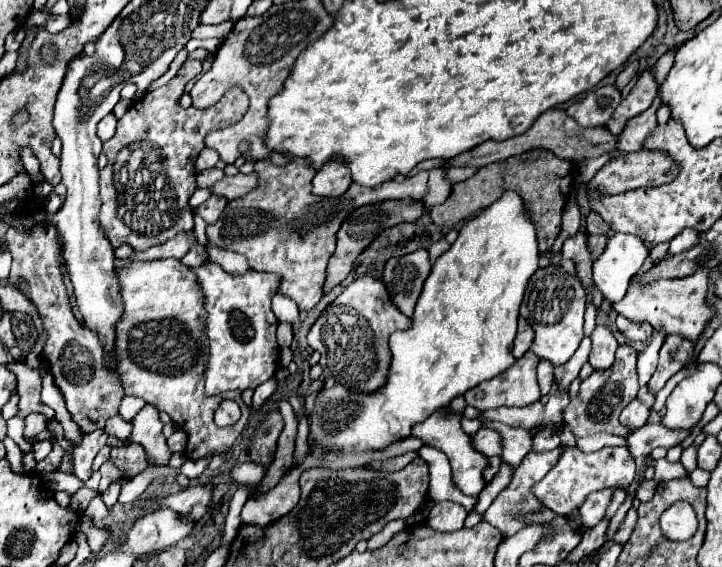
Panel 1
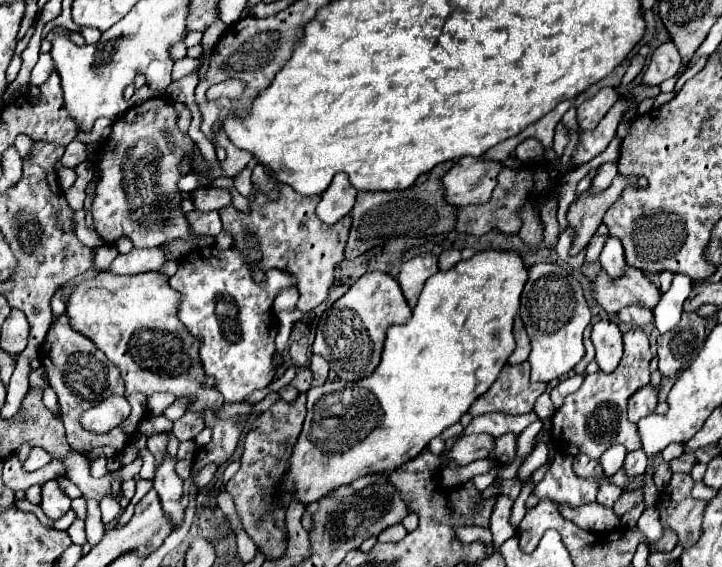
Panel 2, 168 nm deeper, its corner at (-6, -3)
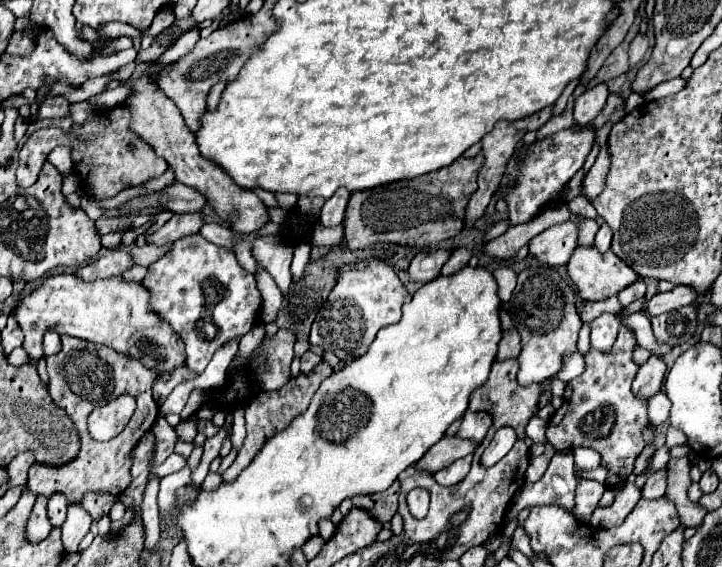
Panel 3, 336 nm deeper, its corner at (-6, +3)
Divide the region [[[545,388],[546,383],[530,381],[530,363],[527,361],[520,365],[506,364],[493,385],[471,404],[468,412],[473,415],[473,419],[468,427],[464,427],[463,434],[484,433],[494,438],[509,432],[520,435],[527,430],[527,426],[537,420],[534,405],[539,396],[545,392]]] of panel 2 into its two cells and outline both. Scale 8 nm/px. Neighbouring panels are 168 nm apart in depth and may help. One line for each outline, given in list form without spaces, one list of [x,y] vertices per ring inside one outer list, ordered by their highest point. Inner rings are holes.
[[[530,363],[503,367],[493,385],[477,397],[469,413],[478,417],[485,413],[523,415],[534,412],[535,402],[545,392],[546,383],[530,381]]]
[[[534,412],[525,413],[523,415],[512,415],[506,413],[485,413],[478,417],[473,417],[468,427],[464,427],[463,434],[474,435],[484,433],[491,437],[499,437],[503,433],[514,433],[520,435],[527,426],[537,420]]]

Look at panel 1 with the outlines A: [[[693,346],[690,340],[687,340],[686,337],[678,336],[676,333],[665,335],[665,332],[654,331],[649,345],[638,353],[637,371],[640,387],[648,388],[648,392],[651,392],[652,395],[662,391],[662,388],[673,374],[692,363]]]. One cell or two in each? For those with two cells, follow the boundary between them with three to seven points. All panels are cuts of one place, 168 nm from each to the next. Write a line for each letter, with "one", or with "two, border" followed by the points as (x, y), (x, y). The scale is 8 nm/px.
A: two, border (666, 335), (657, 352), (657, 364), (652, 376), (646, 383), (646, 387)

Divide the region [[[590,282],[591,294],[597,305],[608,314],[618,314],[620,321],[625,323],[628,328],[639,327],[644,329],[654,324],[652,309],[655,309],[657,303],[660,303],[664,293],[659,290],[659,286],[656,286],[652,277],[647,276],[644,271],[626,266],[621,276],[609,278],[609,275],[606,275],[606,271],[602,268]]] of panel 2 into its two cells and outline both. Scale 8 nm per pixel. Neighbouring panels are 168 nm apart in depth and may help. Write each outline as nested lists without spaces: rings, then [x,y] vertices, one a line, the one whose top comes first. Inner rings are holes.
[[[628,266],[617,278],[609,278],[602,268],[590,282],[593,299],[608,314],[618,314],[625,307],[636,305],[655,309],[664,295],[652,277]]]
[[[645,306],[625,307],[622,312],[618,313],[620,321],[628,328],[646,328],[654,324],[654,314],[652,310]]]

